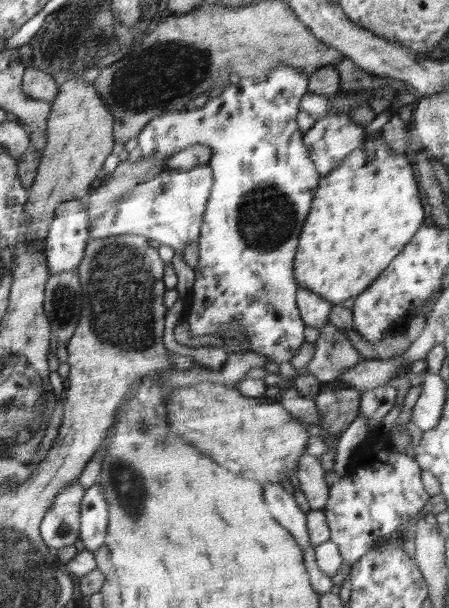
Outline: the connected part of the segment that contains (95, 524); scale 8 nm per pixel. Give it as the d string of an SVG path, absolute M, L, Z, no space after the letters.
M99 484L86 489L81 500L81 523L79 540L86 550L94 552L103 547L109 523L109 507Z

